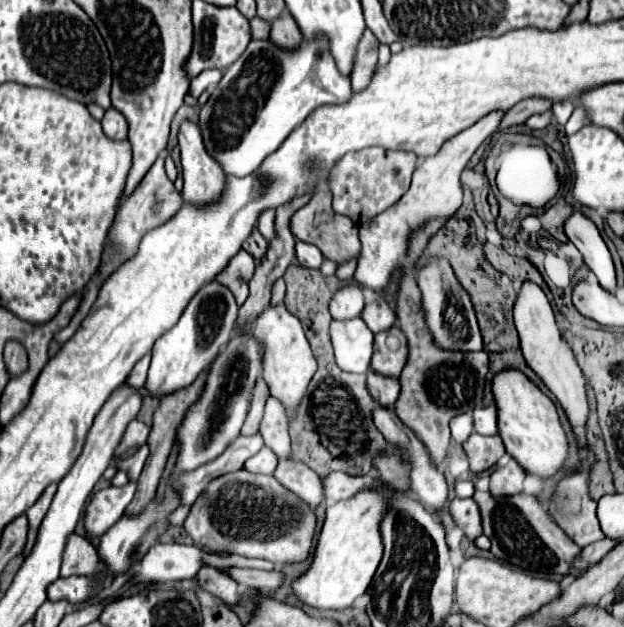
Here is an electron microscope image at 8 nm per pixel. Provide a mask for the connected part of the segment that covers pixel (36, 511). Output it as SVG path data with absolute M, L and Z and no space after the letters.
M56 483L48 485L46 491L40 495L40 499L26 511L26 517L28 517L28 521L30 521L30 531L28 531L28 543L26 543L24 551L22 551L24 557L30 555L30 547L34 547L34 539L36 539L36 535L38 535L38 527L40 527L42 519L46 517L46 511L48 511L48 507L50 507L50 503L52 503L54 493L56 493Z

